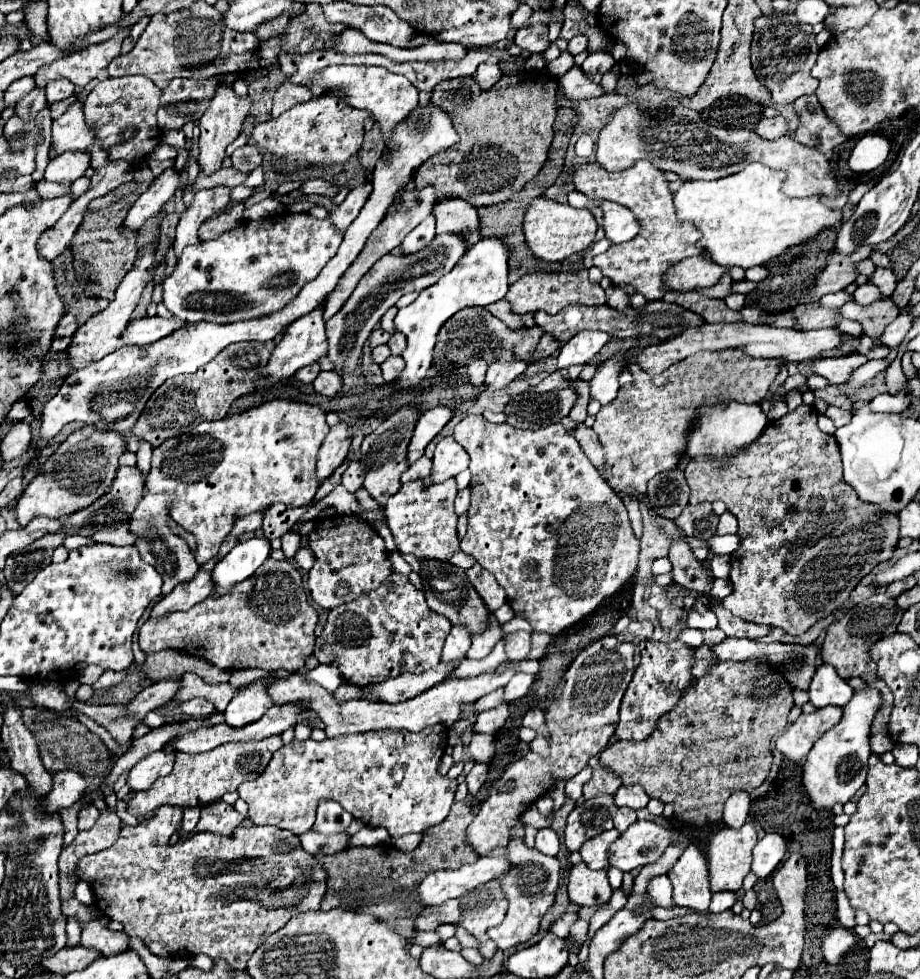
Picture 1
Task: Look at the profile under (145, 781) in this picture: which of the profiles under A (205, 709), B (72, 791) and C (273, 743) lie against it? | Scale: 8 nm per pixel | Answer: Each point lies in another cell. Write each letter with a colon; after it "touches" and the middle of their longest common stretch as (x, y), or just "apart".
A: apart
B: apart
C: touches (160, 776)

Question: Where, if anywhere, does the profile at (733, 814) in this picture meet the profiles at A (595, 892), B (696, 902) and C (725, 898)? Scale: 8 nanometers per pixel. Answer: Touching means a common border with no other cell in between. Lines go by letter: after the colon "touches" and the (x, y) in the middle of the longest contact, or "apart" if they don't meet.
A: apart
B: apart
C: apart

